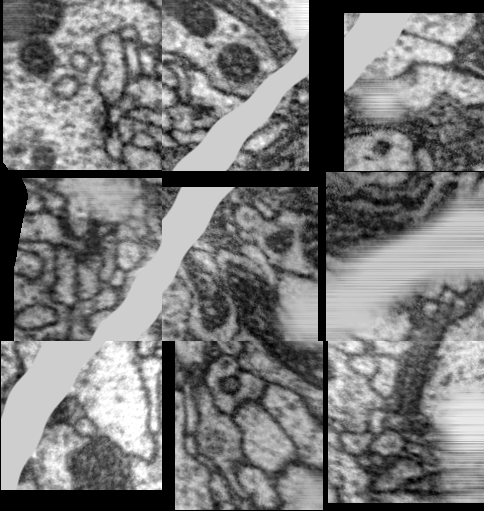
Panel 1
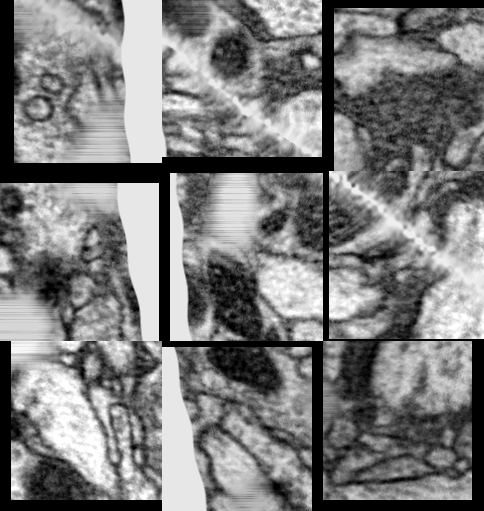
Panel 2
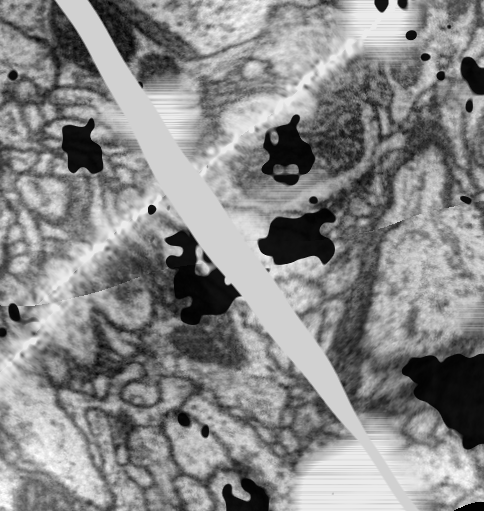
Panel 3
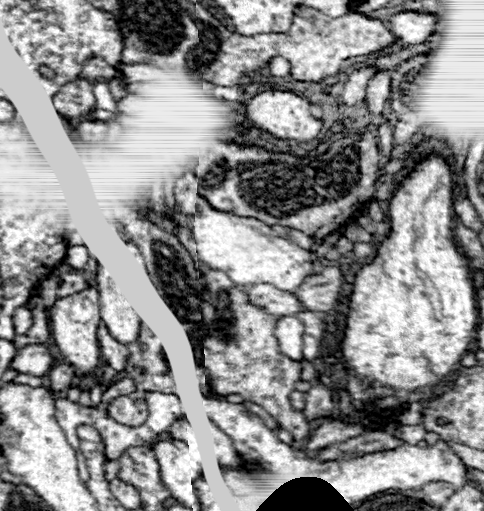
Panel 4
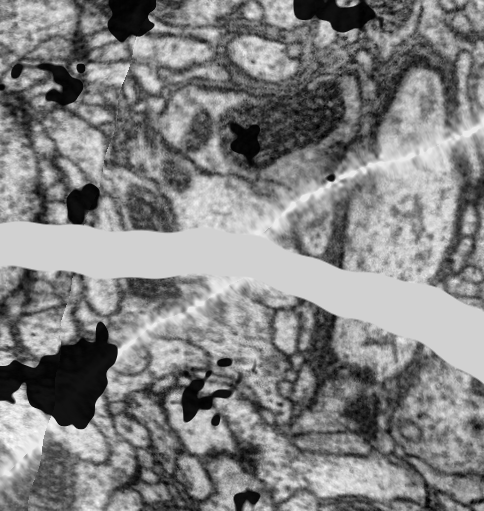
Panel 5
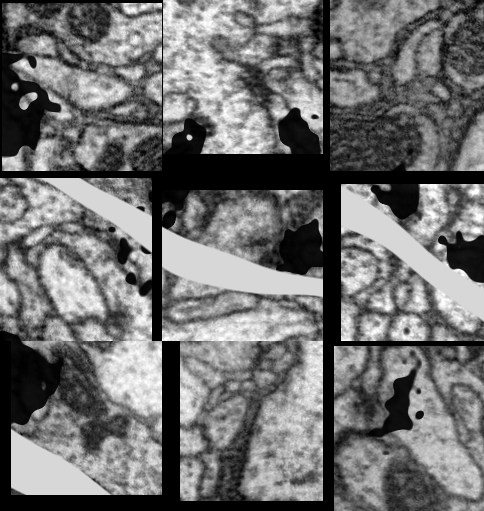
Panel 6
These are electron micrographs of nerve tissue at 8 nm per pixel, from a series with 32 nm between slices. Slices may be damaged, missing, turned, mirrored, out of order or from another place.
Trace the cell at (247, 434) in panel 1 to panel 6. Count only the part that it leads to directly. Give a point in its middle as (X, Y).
(75, 295)

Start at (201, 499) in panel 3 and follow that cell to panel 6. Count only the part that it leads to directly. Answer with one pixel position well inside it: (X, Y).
(58, 337)

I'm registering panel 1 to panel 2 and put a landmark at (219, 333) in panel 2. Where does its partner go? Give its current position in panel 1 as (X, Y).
(239, 335)

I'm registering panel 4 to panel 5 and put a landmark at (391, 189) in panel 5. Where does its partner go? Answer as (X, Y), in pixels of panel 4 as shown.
(399, 268)

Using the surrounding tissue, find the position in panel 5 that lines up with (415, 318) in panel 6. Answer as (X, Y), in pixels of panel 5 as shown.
(2, 352)

